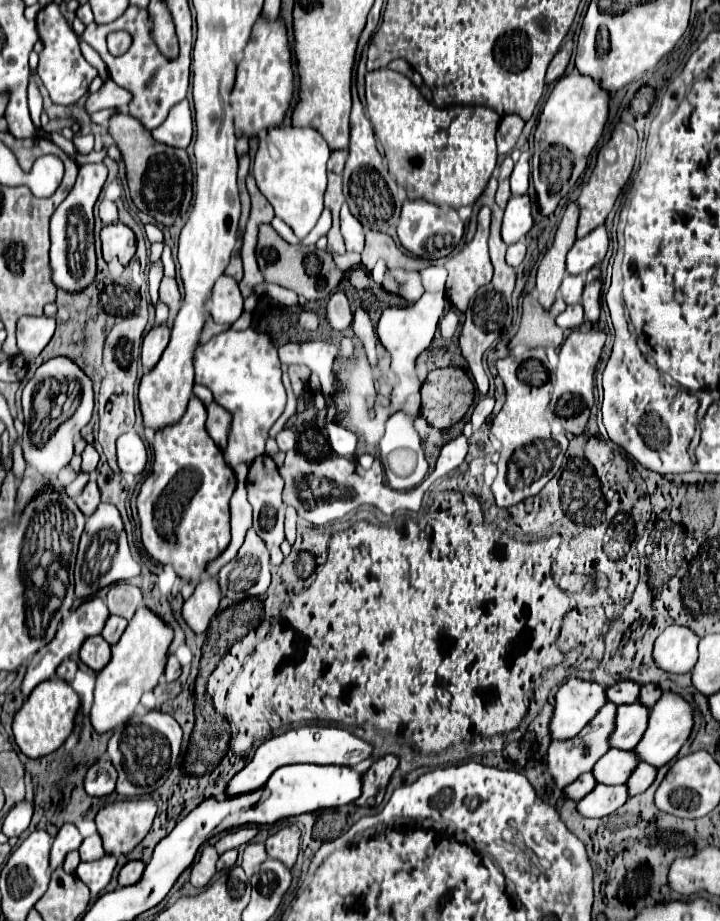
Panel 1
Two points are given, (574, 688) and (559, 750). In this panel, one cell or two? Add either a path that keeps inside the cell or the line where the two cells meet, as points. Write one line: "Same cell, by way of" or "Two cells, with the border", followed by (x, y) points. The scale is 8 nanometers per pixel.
Two cells, with the border (551, 740), (565, 741), (576, 737), (607, 702)

